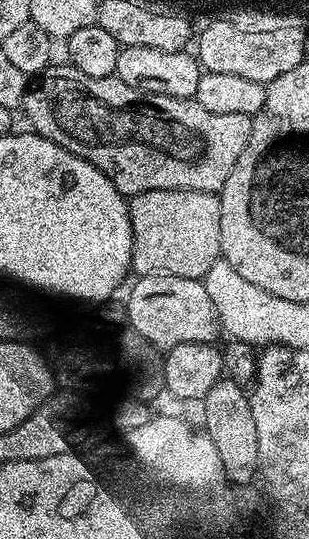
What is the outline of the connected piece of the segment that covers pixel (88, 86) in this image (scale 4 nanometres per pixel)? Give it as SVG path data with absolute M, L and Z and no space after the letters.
M53 62L29 83L24 91L22 113L29 120L31 131L61 144L70 154L78 154L86 162L98 166L125 198L142 194L146 190L198 190L219 193L230 178L234 162L250 142L252 117L246 114L210 114L194 98L170 98L146 94L126 86L115 74L106 78L90 78L73 64Z

